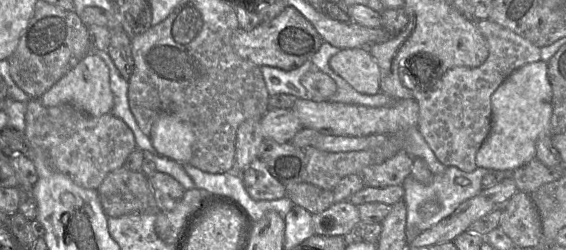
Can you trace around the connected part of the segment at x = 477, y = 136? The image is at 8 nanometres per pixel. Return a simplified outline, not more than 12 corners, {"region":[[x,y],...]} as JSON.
{"region":[[477,21],[478,67],[432,72],[415,86],[418,129],[446,167],[477,168],[491,96],[541,49]]}

